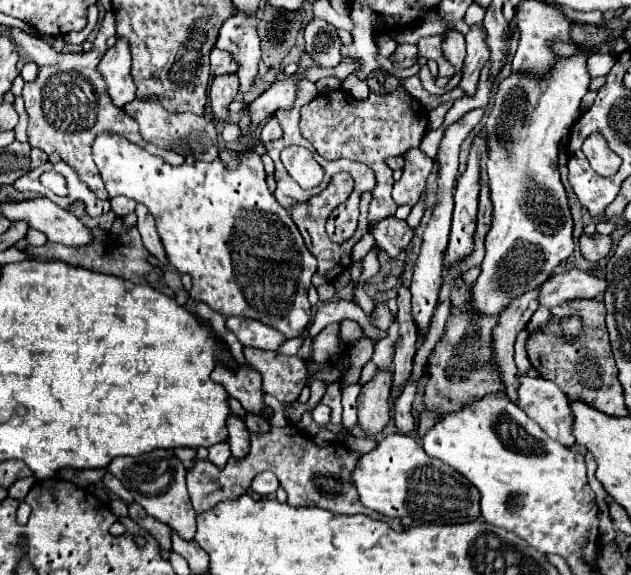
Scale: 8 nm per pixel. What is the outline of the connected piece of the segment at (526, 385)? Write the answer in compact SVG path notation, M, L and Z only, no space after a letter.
M523 330L519 336L517 336L517 344L515 344L515 364L517 364L517 380L519 380L519 388L517 388L517 404L525 410L525 414L529 418L533 418L553 440L557 440L559 444L563 446L573 446L575 444L575 438L571 434L571 410L569 410L569 400L567 396L559 390L557 384L549 382L549 380L543 380L543 378L531 378L527 376L527 372L531 370L531 364L529 364L529 356L525 352L525 344L527 344L527 330Z

